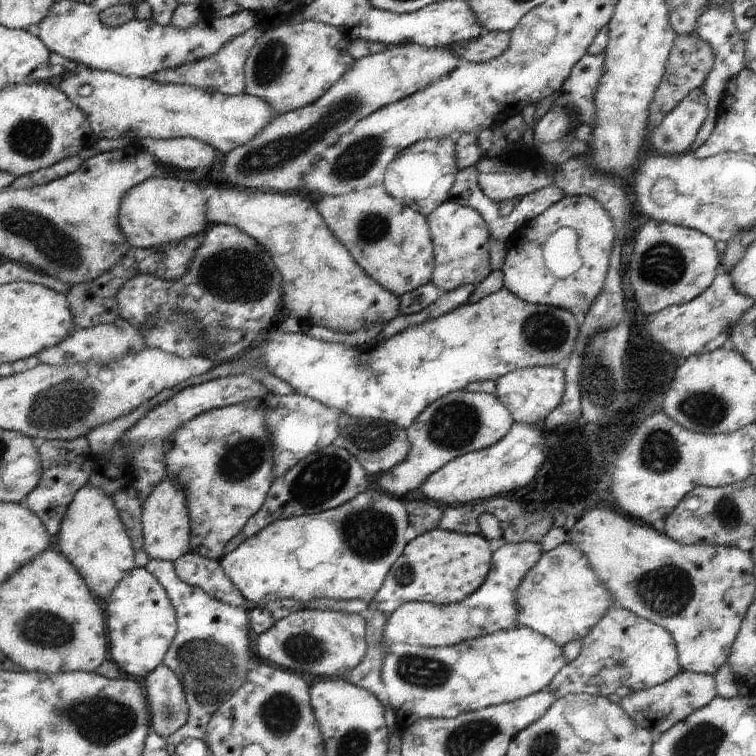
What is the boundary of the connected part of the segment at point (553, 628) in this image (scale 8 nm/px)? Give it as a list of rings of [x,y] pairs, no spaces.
[[[564,542],[552,550],[542,553],[538,564],[528,570],[528,574],[516,590],[516,612],[518,612],[516,620],[520,627],[538,631],[561,647],[568,642],[584,638],[614,605],[617,603],[612,592],[598,578],[598,574],[594,572],[594,568],[586,560],[586,556],[580,550],[576,550],[570,542]]]

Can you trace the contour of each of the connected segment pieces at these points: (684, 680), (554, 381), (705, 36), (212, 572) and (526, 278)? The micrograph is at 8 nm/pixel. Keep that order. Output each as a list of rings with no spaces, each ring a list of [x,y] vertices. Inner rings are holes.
[[[681,670],[669,681],[622,697],[619,705],[640,728],[648,730],[655,741],[674,724],[690,716],[690,713],[708,706],[717,695],[715,682],[714,675]]]
[[[533,366],[516,370],[496,380],[495,395],[506,406],[515,423],[540,425],[562,402],[564,396],[564,371],[558,367]]]
[[[710,5],[708,12],[704,12],[704,14],[698,18],[696,32],[702,40],[708,41],[708,44],[713,48],[714,66],[702,86],[707,94],[708,114],[704,124],[702,124],[698,131],[698,136],[696,136],[694,144],[690,146],[691,152],[698,150],[700,146],[704,146],[704,142],[710,138],[710,134],[712,134],[714,126],[716,126],[716,121],[718,120],[718,106],[720,106],[720,102],[722,102],[722,98],[724,98],[724,94],[726,94],[728,82],[730,82],[732,78],[735,78],[741,70],[746,69],[746,66],[744,66],[744,41],[740,39],[741,33],[736,30],[731,6],[718,8],[718,6]]]
[[[189,552],[173,563],[175,573],[182,582],[202,588],[204,592],[220,600],[222,604],[245,608],[247,611],[257,605],[242,596],[242,593],[226,576],[219,561]]]
[[[586,195],[565,196],[519,228],[505,243],[508,252],[501,270],[503,286],[526,302],[563,308],[574,316],[586,314],[602,292],[614,240],[614,222],[598,200]],[[559,228],[576,232],[574,250],[562,248],[562,236],[558,236],[558,244],[548,244]]]

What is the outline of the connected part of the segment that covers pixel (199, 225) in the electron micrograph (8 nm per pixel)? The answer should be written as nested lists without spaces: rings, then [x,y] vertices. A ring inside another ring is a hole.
[[[157,174],[122,196],[118,224],[131,247],[156,248],[206,232],[206,202],[208,199],[196,182]]]

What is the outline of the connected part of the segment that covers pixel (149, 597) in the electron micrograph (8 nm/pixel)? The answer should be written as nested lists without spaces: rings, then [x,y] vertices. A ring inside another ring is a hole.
[[[133,568],[118,582],[106,601],[105,614],[109,658],[125,675],[145,678],[163,664],[177,632],[176,611],[166,589],[148,570]]]

